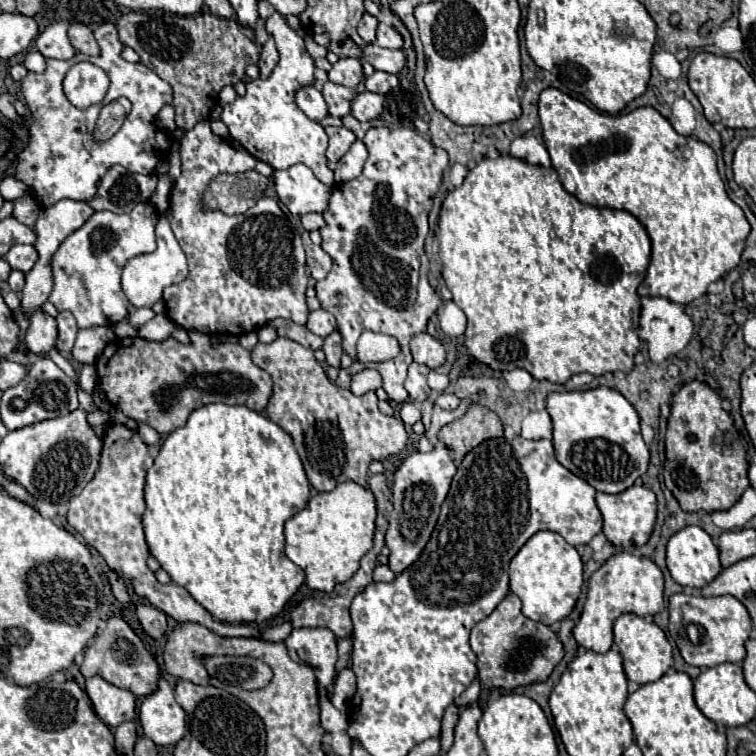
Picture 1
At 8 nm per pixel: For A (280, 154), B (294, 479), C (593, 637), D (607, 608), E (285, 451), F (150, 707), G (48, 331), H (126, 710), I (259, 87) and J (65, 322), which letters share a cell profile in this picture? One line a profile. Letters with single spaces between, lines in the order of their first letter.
A I
B E
C D
F
G
H
J

